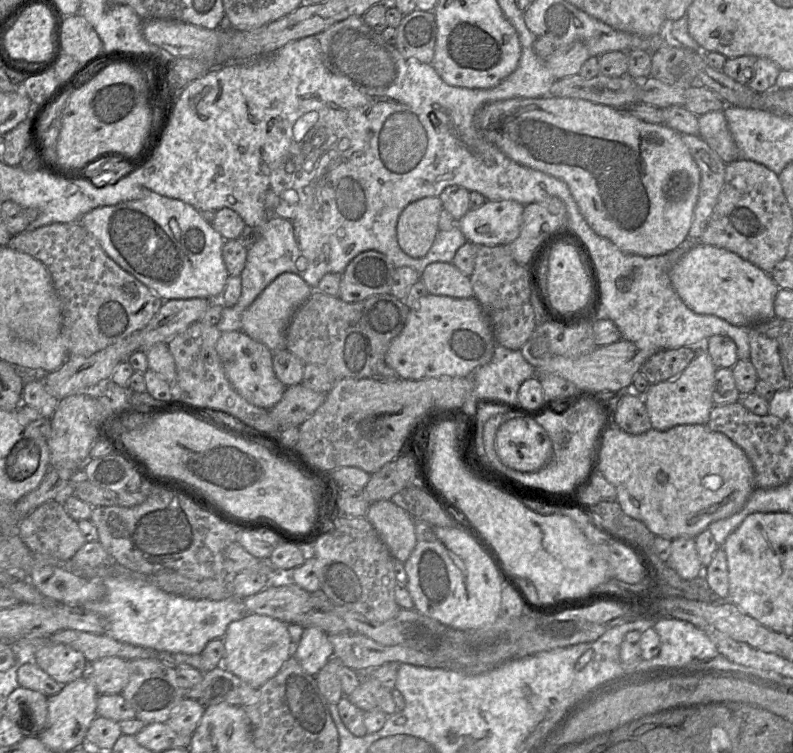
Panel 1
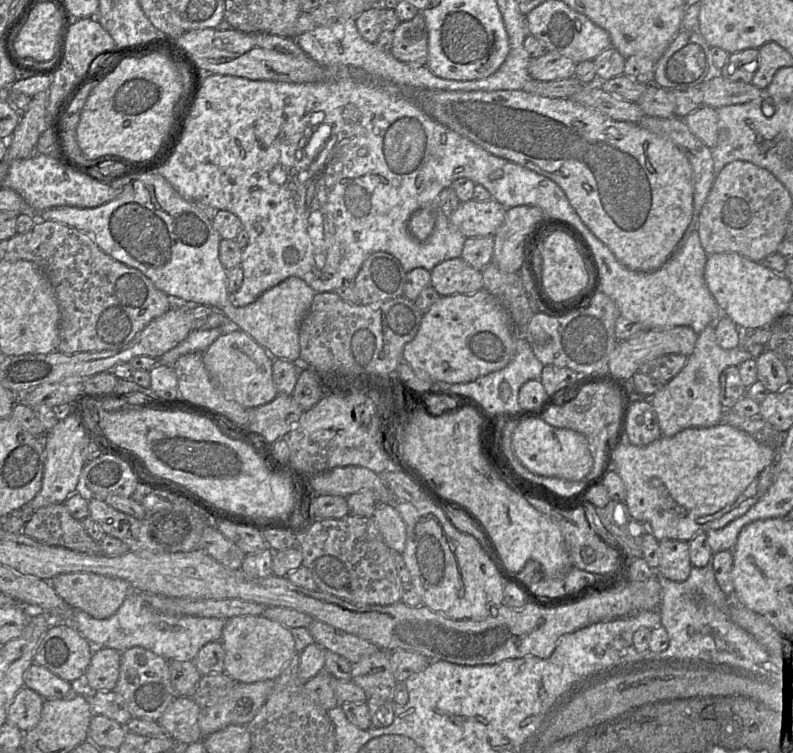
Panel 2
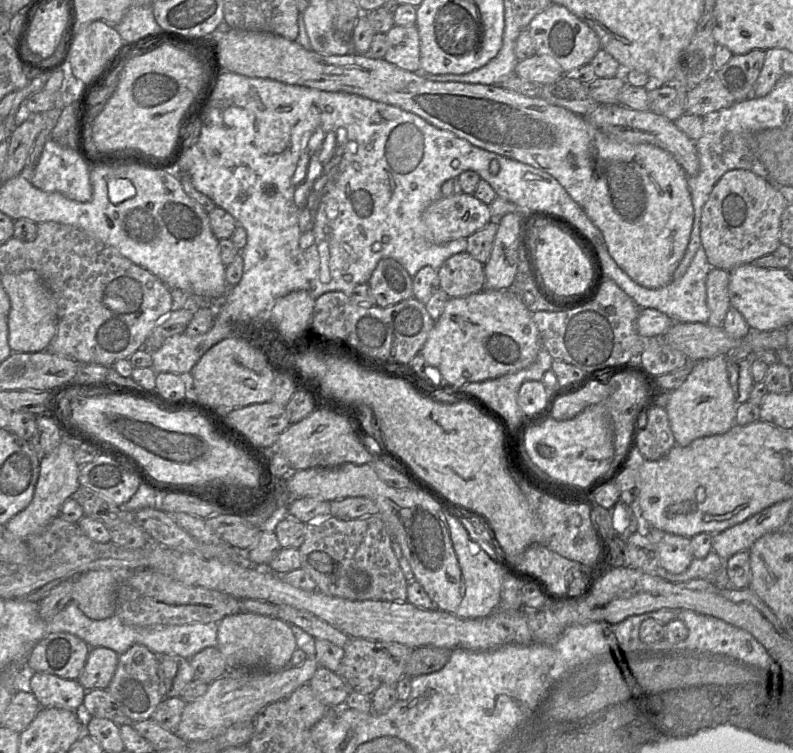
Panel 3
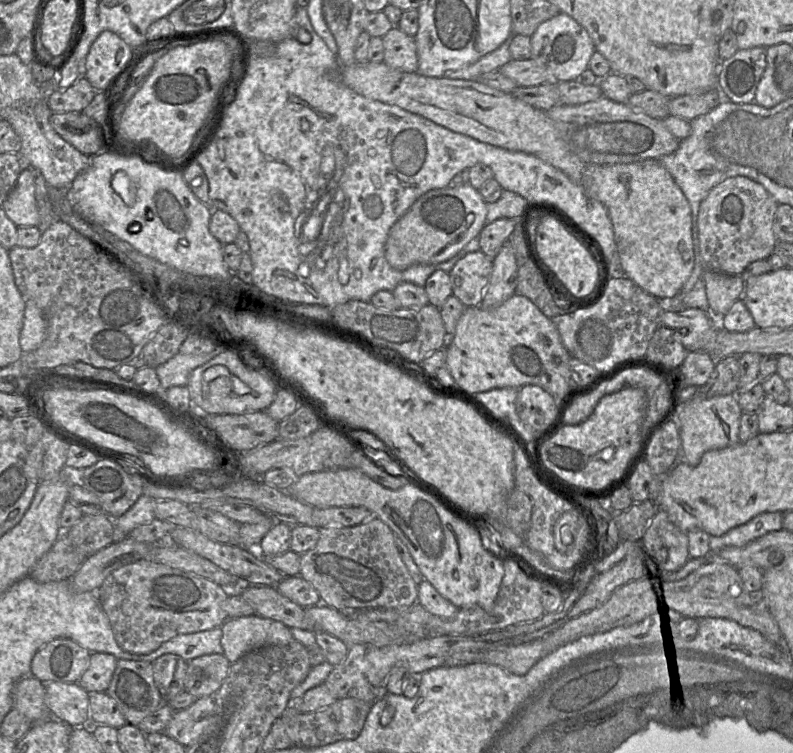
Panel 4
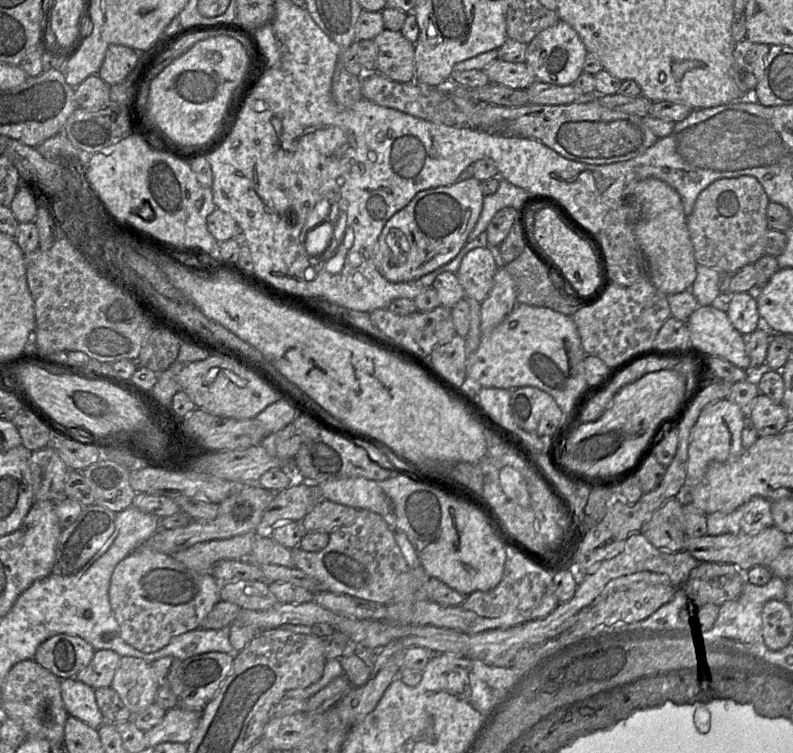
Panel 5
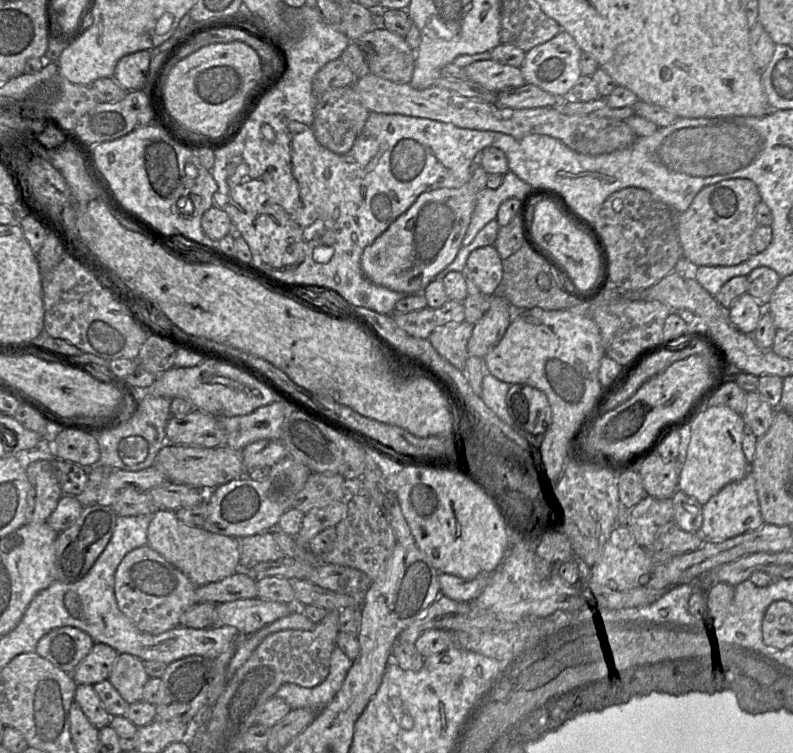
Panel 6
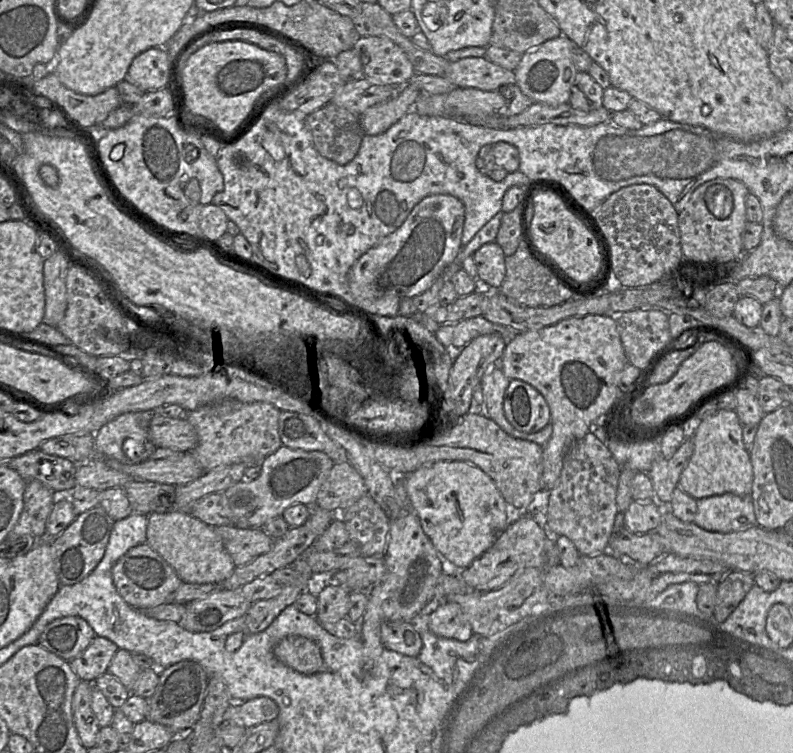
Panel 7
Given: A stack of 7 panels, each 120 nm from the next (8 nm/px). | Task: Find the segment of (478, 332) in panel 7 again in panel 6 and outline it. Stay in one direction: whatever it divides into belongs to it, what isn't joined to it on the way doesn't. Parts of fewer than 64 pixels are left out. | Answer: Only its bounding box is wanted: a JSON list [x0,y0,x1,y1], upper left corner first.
[428,320,474,371]

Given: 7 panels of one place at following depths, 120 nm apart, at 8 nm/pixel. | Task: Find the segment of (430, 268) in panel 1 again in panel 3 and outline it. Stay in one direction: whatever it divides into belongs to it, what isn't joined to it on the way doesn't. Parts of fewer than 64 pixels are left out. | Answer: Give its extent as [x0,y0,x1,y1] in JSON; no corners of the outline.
[437,251,485,298]

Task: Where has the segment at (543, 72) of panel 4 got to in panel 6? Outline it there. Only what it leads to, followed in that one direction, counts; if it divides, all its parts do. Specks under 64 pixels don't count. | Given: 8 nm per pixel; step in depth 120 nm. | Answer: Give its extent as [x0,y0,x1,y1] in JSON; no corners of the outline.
[464,60,526,92]

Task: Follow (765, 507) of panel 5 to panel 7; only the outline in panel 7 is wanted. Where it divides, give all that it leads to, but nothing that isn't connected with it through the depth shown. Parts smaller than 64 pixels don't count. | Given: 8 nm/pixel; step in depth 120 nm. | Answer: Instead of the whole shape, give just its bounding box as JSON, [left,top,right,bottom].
[694,493,757,533]

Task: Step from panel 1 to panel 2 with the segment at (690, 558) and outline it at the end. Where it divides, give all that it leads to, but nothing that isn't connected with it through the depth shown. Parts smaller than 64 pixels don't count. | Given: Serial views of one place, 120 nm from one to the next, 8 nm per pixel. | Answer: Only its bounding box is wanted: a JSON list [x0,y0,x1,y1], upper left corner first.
[659,539,691,582]

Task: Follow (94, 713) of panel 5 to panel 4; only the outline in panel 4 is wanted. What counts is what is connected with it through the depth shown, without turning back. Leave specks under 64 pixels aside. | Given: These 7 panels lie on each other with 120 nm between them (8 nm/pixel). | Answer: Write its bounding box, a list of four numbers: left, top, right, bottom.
[42,681,89,727]

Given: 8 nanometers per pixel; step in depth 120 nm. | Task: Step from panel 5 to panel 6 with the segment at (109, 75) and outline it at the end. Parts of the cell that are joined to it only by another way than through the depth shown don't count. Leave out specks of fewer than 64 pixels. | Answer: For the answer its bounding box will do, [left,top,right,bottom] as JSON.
[112,50,150,91]

